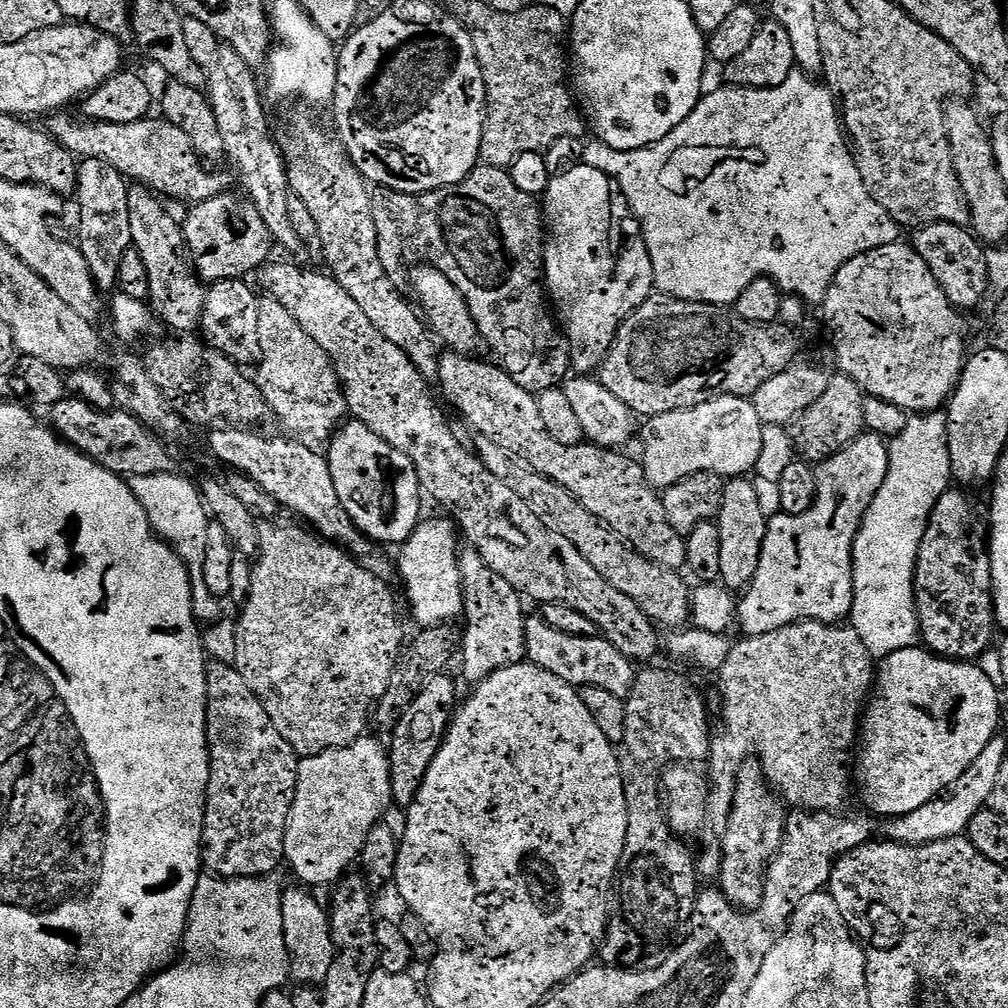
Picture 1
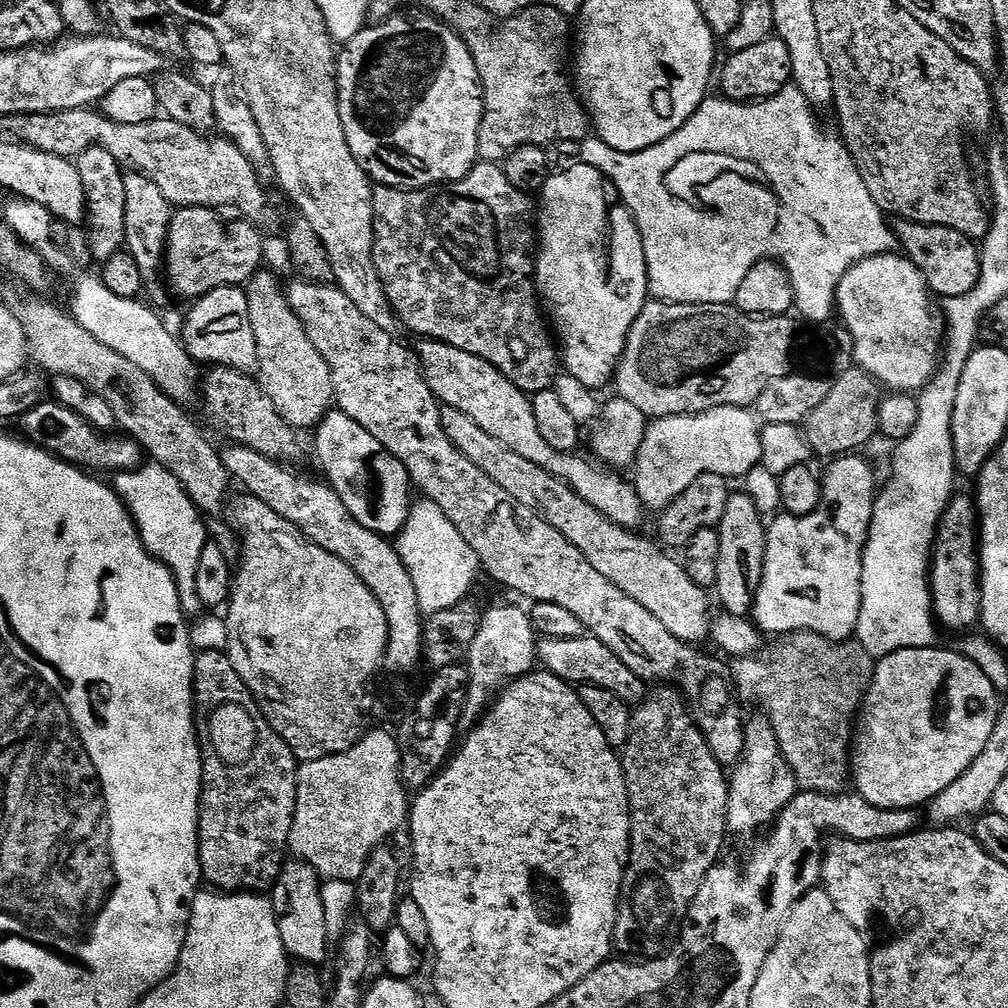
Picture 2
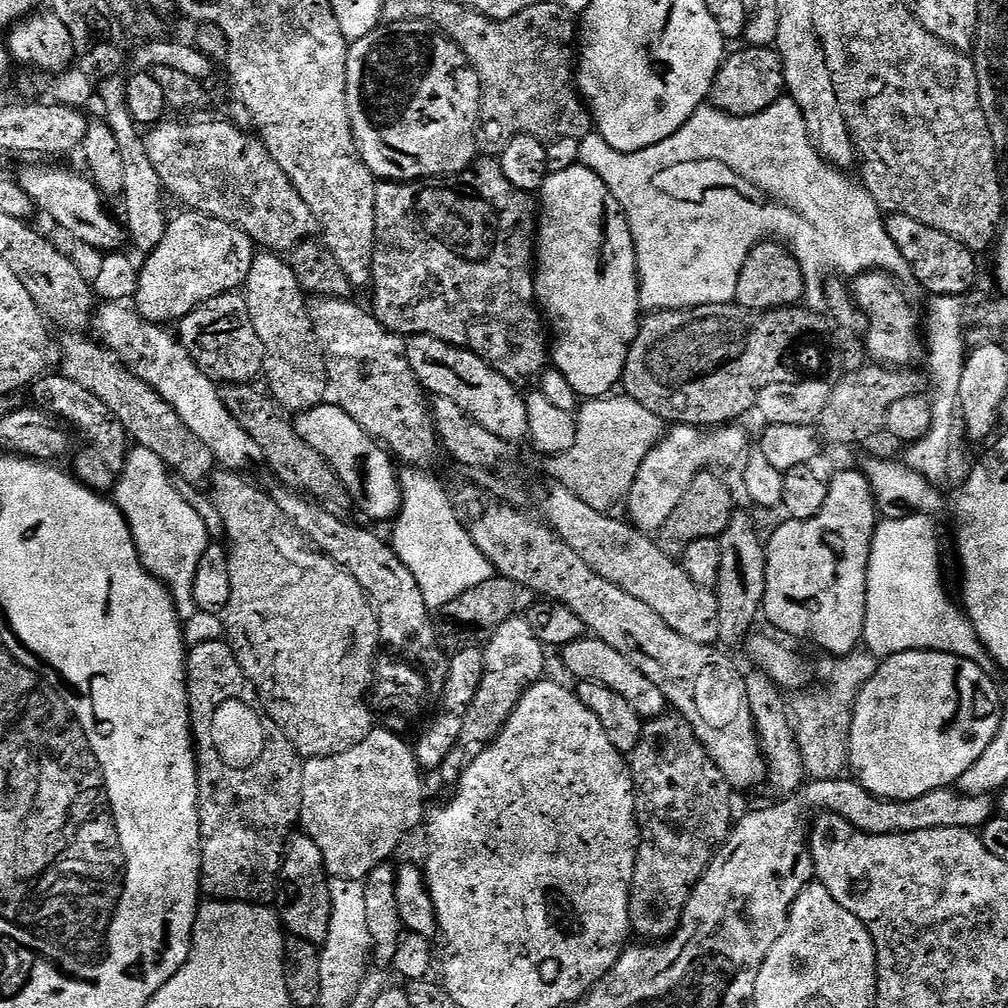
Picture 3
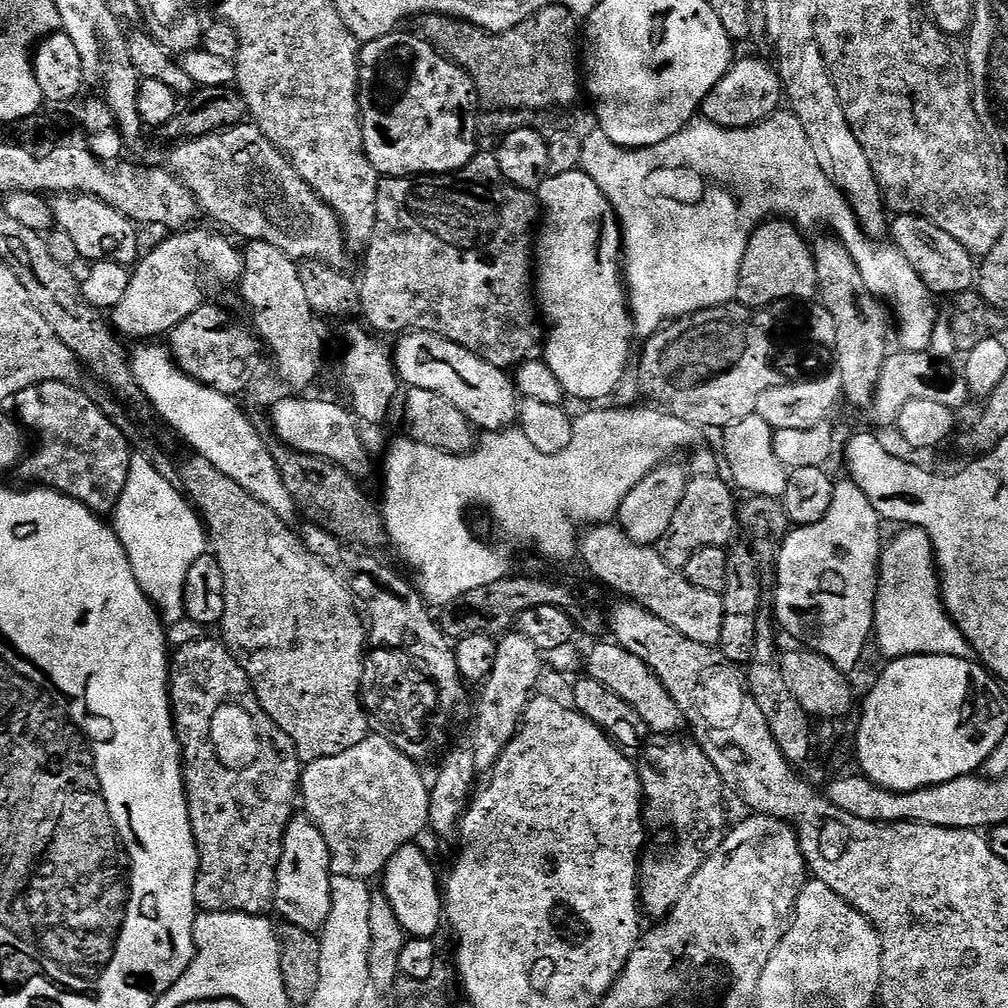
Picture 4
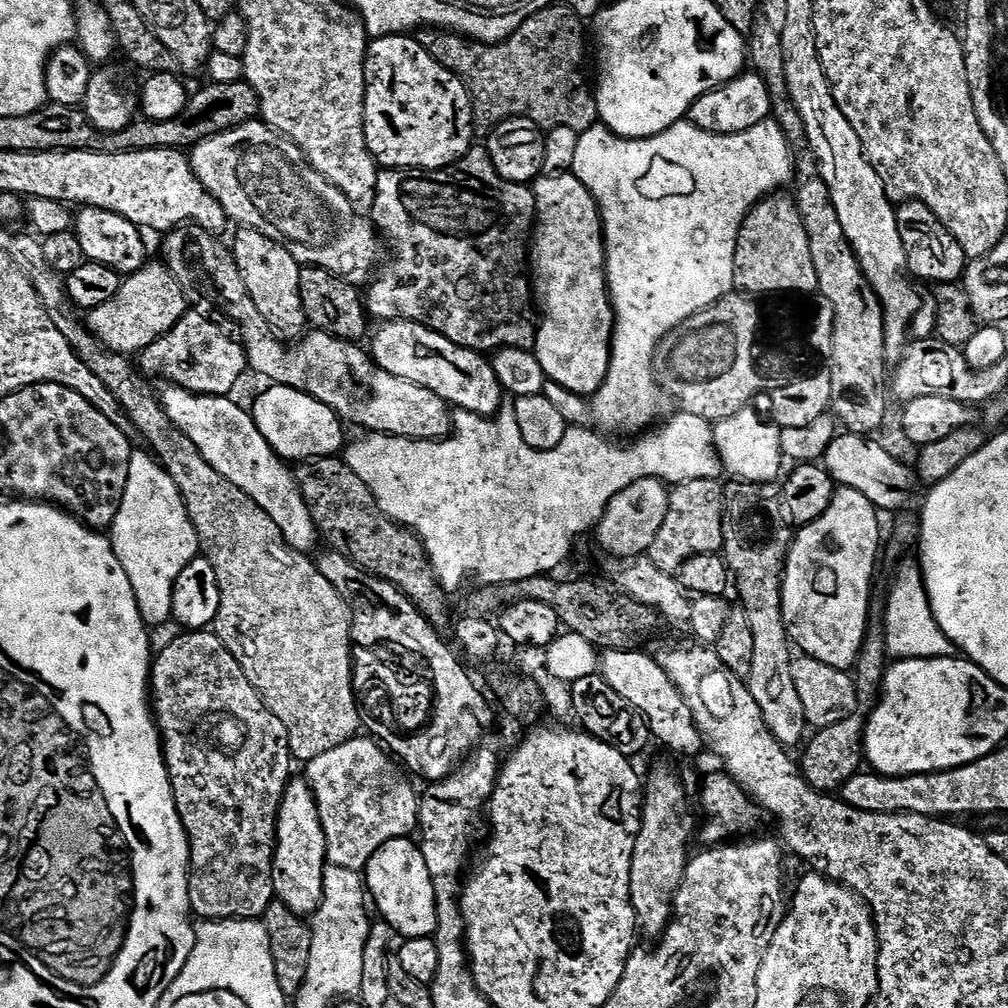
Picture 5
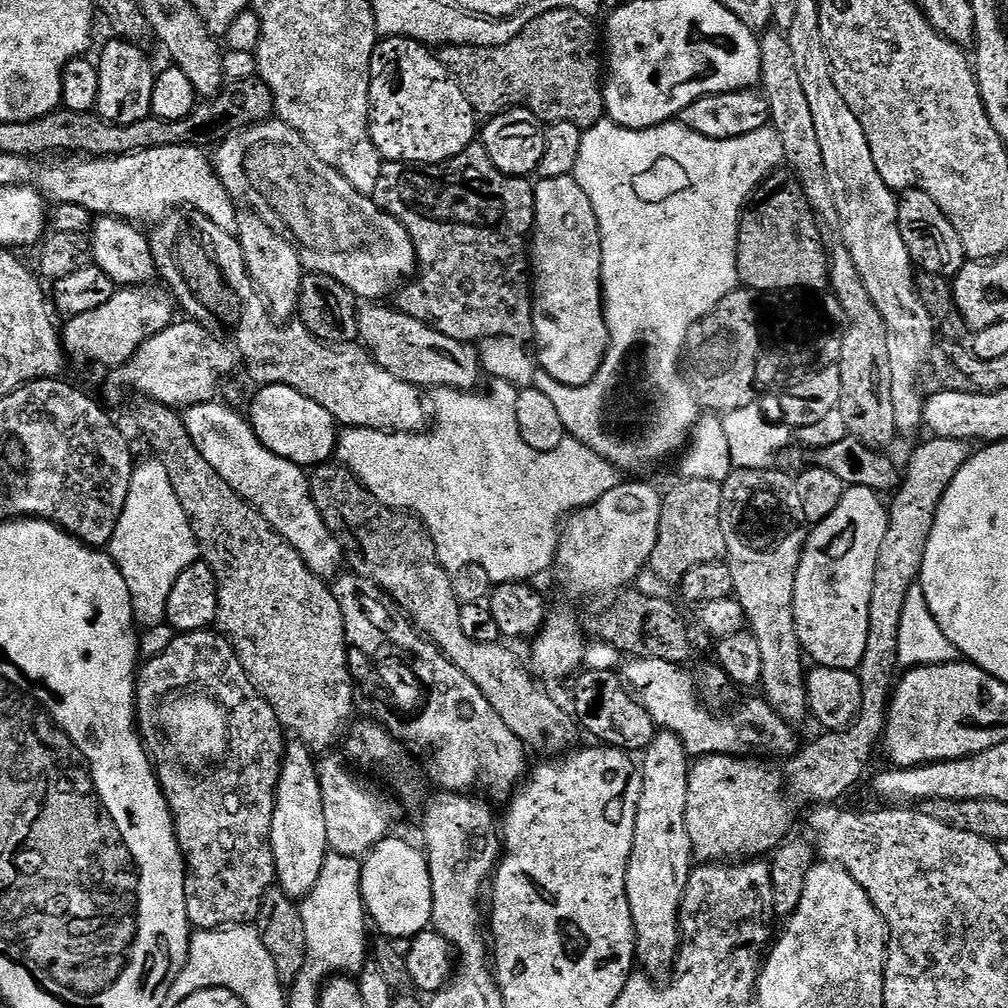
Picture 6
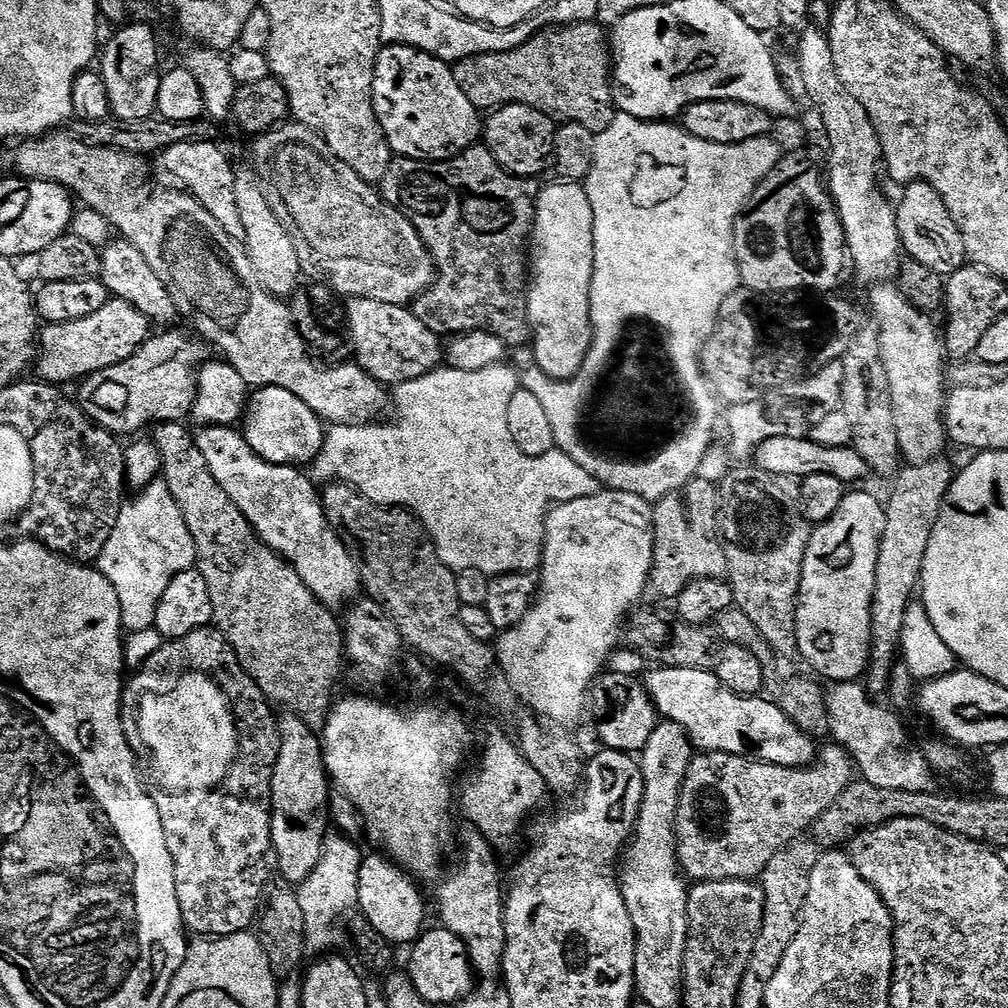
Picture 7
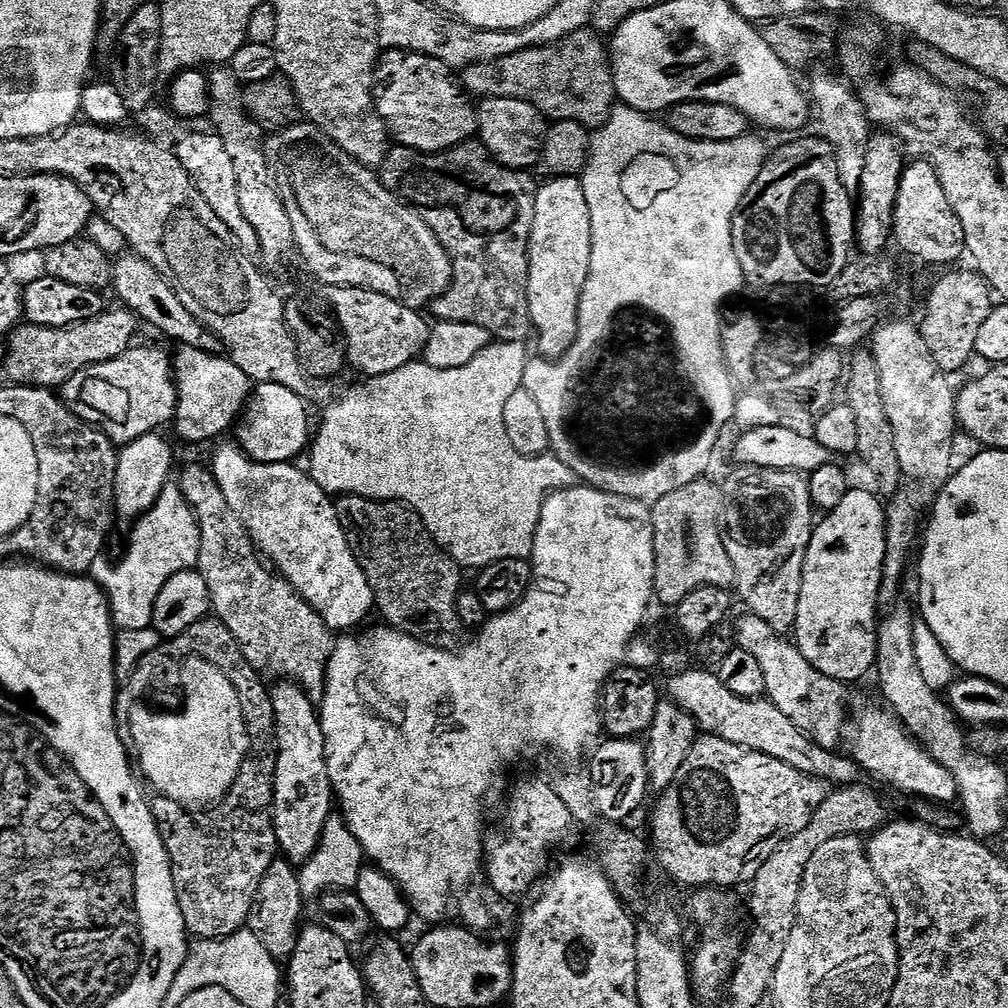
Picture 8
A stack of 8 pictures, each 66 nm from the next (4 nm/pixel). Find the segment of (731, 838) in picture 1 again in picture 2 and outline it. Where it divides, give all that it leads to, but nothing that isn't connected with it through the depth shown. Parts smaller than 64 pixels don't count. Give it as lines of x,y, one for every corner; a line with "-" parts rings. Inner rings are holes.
757,714
744,725
744,752
731,769
728,781
728,832
736,836
748,836
759,828
767,829
780,815
781,810
796,797
798,785
786,758
780,752
780,743
774,734
774,726
763,715

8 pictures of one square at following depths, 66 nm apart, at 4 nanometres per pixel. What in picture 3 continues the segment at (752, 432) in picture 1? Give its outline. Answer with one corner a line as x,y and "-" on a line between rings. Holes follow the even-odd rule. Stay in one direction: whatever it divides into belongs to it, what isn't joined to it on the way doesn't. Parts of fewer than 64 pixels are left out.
676,426
659,440
650,454
646,454
626,497
627,519
632,527
645,534
655,533
666,526
666,518
674,514
678,502
682,502
682,494
690,490
690,482
694,482
699,472
739,465
749,455
750,447
747,434
736,427
740,426
716,426
711,430
700,426

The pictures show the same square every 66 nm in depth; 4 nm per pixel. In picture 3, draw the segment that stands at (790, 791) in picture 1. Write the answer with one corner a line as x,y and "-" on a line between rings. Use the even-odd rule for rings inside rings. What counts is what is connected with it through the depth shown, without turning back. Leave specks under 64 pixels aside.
857,650
848,656
825,655
824,660
815,661
815,683
795,693
790,704
790,719
796,730
796,741
800,747
805,773
813,780
839,780
848,768
848,743
850,742
850,726
852,725
852,711
860,691
870,682
878,667
877,657
867,650

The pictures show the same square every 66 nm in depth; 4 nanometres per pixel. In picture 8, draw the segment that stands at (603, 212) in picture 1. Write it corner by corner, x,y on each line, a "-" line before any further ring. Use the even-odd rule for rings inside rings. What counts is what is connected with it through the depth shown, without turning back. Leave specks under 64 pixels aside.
558,176
535,189
534,222
528,239
528,313
532,319
536,348
545,361
555,362
570,350
580,321
580,299
590,274
590,206
586,206
584,185
575,176

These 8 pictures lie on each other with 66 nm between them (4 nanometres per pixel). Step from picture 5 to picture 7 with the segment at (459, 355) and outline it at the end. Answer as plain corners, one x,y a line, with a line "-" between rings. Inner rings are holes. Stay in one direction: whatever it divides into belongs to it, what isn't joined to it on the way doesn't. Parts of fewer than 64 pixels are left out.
351,297
346,304
346,336
356,351
355,363
379,384
395,386
422,378
442,364
442,340
413,314
411,307

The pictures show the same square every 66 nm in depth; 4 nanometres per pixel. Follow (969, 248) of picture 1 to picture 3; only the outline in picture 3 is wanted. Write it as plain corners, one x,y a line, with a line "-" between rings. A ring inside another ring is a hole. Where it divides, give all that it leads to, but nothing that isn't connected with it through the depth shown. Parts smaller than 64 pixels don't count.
888,214
884,217
886,234
894,238
894,246
902,250
902,258
912,268
912,275
932,296
964,296
972,288
976,280
977,257
950,234
942,234
942,230
934,230
934,226
922,226
922,222
914,222
914,218
906,218
906,214

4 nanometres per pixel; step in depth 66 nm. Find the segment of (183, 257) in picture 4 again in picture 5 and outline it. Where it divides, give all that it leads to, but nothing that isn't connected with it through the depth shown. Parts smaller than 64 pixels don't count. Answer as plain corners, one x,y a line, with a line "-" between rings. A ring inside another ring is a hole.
149,262
142,270
123,277
118,294
103,306
87,313
86,323
92,337
102,346
122,356
135,357
135,352
144,352
148,347
159,345
165,334
189,311
190,305
184,290
168,265

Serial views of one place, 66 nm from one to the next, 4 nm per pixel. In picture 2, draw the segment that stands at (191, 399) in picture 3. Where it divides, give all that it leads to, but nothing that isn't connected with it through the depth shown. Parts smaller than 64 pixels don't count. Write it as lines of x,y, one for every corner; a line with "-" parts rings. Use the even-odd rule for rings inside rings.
80,272
72,280
72,305
70,311
82,330
90,330
98,342
106,342
110,350
118,350
122,358
134,362
138,370
150,374
150,378
166,395
177,402
185,402
192,396
192,368
194,361
184,349
181,337
176,336
160,321
152,308
143,304
143,299
118,298
118,294
106,290
99,275

